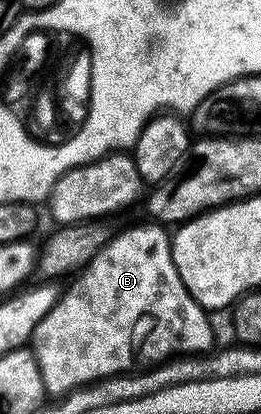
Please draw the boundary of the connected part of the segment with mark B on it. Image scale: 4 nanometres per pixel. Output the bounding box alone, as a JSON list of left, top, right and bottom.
[32,220,215,396]

